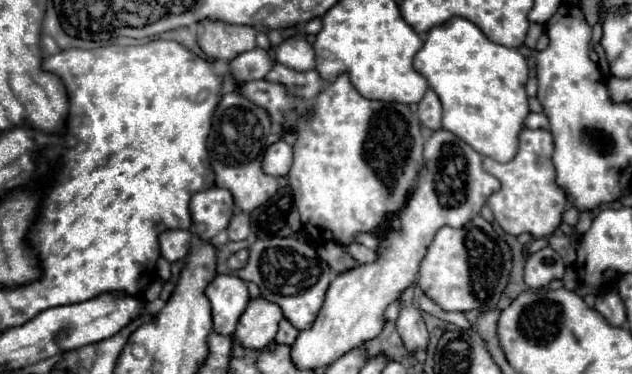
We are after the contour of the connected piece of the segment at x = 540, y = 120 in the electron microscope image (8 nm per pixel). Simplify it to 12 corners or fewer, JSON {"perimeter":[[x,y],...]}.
{"perimeter":[[529,113],[527,129],[549,129],[549,119],[543,113]]}

